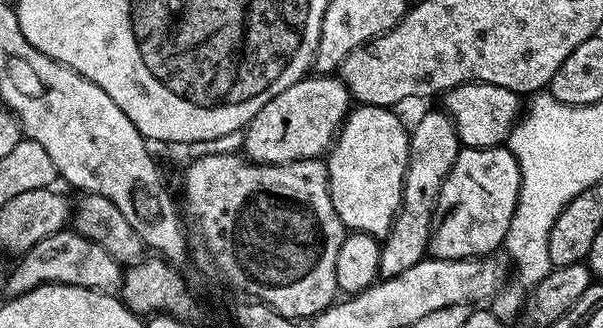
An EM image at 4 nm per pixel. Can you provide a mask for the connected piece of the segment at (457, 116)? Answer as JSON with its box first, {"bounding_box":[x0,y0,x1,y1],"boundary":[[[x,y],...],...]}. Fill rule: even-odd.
{"bounding_box":[441,81,524,149],"boundary":[[[469,81],[441,94],[441,108],[454,121],[459,142],[467,149],[497,149],[519,123],[524,101],[508,87],[496,87],[487,81]]]}

